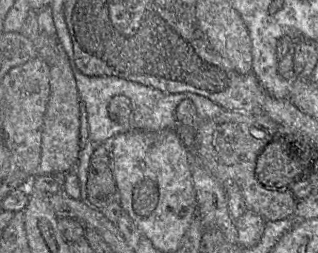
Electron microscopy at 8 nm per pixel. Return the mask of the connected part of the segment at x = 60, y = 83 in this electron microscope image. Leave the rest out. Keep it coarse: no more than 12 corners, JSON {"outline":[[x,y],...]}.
{"outline":[[60,47],[50,66],[38,173],[78,162],[79,93]]}

